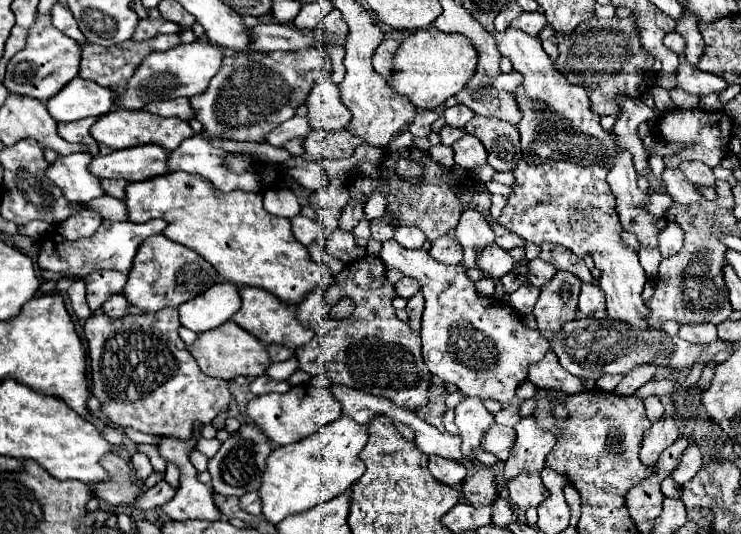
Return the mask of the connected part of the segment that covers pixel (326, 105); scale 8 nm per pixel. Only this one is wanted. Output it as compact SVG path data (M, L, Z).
M328 78L314 84L306 106L314 130L342 130L350 120L350 110L342 104L338 86Z

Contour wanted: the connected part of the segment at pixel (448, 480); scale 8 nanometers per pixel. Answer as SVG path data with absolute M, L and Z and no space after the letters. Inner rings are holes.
M430 456L430 466L428 468L430 468L430 472L432 472L432 476L436 480L440 480L440 482L444 482L448 486L460 484L468 474L468 470L466 470L466 466L462 462L446 460L442 456Z

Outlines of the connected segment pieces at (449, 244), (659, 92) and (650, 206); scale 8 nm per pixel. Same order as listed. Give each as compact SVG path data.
M440 236L438 240L432 242L430 256L442 264L460 264L462 262L462 246L450 236Z
M652 86L650 94L652 94L654 102L656 102L658 112L666 112L666 110L674 110L676 108L674 102L670 100L670 96L668 96L668 90L664 90L662 86Z
M652 192L652 194L648 194L646 212L650 212L650 216L654 216L654 218L666 218L666 212L670 210L672 204L674 204L674 200L668 194Z

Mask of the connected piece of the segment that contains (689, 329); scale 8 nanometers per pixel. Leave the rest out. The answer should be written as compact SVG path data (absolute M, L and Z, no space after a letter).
M684 324L684 326L680 326L678 336L688 342L708 344L708 342L718 339L718 332L716 332L714 324Z

